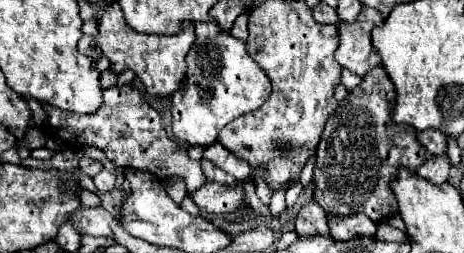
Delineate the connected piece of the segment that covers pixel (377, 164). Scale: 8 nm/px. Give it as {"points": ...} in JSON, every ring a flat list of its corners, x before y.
{"points":[[377,66,363,76,363,82,351,90,349,96,335,108,333,116,329,116,317,146,313,178,315,196,327,214,351,216,351,212,363,212,375,222,397,214,397,200,389,182,399,168,415,172,427,160,427,152,421,144,417,144,413,126,393,122,393,108,393,82,385,68]]}

